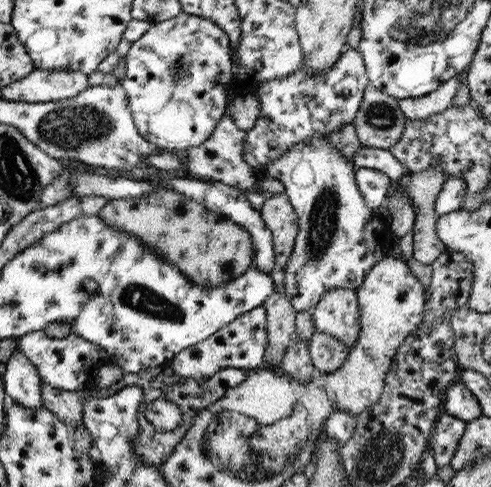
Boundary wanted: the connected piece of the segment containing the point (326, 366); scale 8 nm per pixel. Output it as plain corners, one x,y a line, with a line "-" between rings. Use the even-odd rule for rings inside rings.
314,332
308,344
313,367
320,374
340,369
349,352
343,341
324,332

